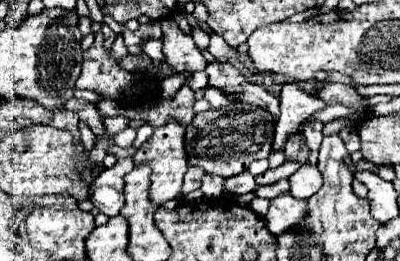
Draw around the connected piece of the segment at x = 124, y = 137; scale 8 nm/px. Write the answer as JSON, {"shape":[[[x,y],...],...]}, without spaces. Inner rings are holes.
{"shape":[[[128,126],[126,130],[122,130],[122,132],[120,132],[120,134],[114,138],[114,144],[122,146],[122,148],[128,148],[128,146],[132,146],[134,138],[136,138],[136,130],[132,130],[132,128]]]}

